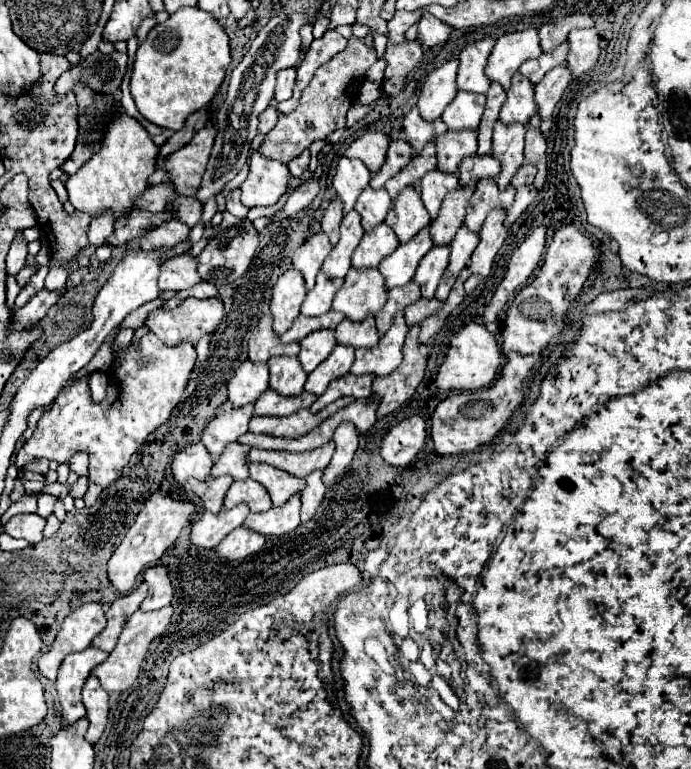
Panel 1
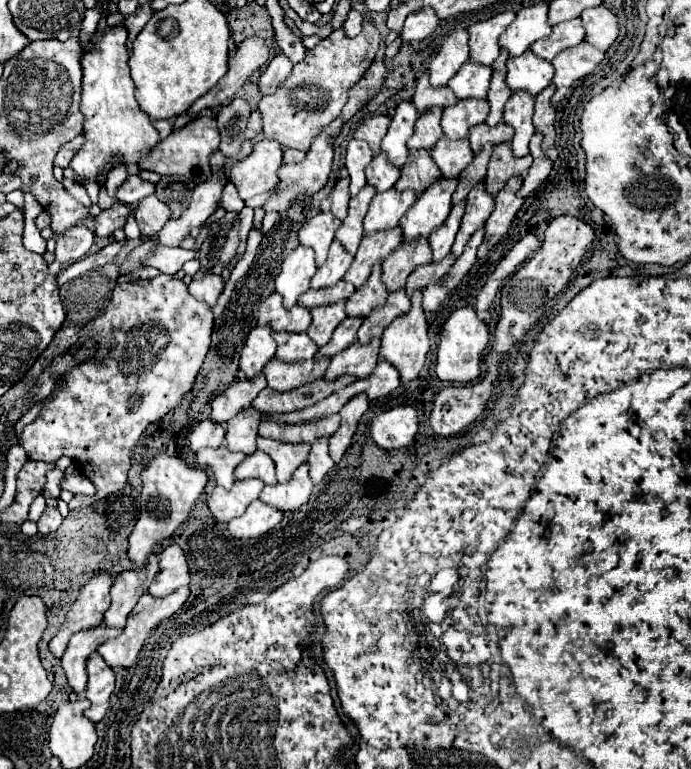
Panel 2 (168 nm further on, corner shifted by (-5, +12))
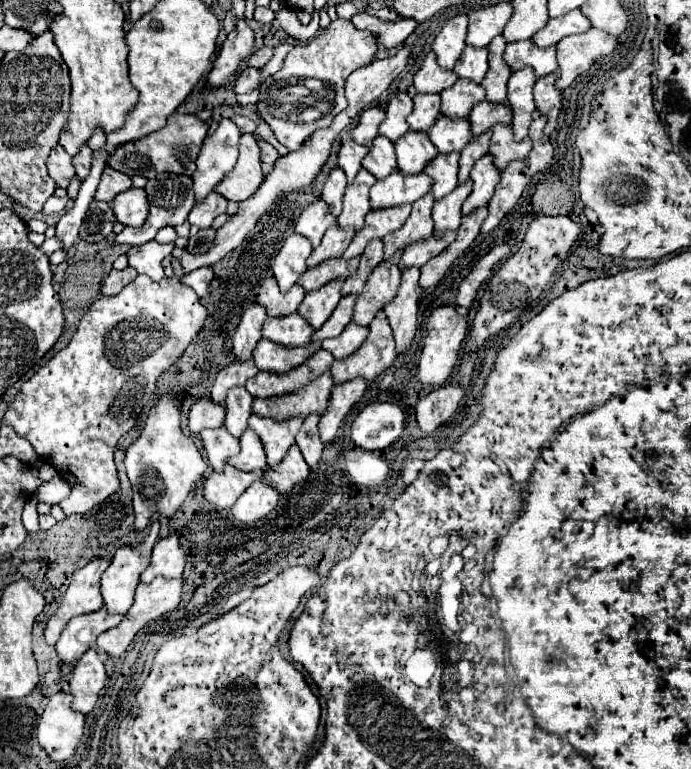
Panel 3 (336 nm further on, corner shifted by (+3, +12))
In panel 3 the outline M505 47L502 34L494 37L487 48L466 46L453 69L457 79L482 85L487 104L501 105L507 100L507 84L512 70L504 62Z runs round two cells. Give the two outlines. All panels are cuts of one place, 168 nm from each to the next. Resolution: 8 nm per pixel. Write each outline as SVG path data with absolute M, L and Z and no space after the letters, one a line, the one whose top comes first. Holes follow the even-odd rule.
M497 35L488 45L489 69L486 72L482 87L485 89L485 101L491 105L505 104L507 100L507 84L512 70L504 62L503 54L506 40Z
M466 46L453 72L459 80L470 80L482 84L488 69L488 48L478 49Z

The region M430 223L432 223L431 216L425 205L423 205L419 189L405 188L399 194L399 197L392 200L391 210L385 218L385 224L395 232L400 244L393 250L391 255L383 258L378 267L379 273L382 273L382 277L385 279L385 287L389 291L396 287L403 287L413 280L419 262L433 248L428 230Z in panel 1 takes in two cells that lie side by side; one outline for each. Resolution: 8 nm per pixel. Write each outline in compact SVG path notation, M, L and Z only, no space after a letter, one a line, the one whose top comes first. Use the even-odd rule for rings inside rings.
M405 188L399 197L392 200L391 210L385 218L385 224L395 232L400 244L407 243L430 223L431 216L416 188Z
M428 227L412 237L407 243L399 244L391 255L383 258L378 271L385 279L385 287L389 291L403 287L413 280L419 262L433 248Z

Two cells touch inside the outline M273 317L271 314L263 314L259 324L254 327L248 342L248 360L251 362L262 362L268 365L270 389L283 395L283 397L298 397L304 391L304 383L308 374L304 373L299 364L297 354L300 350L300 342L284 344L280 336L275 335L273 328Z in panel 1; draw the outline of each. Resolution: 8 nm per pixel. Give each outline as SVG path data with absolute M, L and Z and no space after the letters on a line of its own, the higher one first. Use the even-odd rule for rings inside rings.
M263 314L259 324L254 327L248 342L248 360L267 364L271 357L296 357L300 350L300 342L284 344L280 336L275 335L271 314Z
M297 356L271 357L267 365L270 389L283 397L298 397L303 393L308 374L304 373Z

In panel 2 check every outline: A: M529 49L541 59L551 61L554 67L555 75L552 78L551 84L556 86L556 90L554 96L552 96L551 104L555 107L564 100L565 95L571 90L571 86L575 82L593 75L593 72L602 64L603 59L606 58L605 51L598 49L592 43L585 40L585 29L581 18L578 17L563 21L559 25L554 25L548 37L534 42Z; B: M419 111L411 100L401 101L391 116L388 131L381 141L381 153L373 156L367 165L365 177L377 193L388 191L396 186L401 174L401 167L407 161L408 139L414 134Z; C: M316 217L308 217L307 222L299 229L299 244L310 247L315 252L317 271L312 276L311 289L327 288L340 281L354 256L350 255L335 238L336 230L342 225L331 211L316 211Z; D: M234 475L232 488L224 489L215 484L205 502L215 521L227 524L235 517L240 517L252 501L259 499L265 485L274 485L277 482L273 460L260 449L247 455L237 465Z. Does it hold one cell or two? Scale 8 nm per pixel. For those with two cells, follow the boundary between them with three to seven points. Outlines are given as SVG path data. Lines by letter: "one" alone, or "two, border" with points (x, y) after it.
A: two, border (584, 40), (562, 50), (551, 62)
B: two, border (381, 150), (391, 162), (400, 168)
C: two, border (335, 238), (327, 250), (325, 261), (317, 267)
D: two, border (235, 480), (252, 477), (260, 479), (265, 484)

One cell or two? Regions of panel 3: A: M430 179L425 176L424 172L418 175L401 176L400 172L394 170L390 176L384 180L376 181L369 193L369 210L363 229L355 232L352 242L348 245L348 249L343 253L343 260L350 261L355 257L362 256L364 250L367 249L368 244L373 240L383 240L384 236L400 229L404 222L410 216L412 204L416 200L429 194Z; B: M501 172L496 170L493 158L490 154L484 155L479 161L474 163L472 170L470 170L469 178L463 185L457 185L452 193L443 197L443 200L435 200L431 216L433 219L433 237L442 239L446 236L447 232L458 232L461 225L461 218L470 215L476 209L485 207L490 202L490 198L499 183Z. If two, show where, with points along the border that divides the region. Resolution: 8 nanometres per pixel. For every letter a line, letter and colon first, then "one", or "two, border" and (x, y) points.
A: two, border (410, 204), (398, 204), (394, 207), (370, 211)
B: two, border (469, 178), (472, 183), (471, 191), (461, 204), (461, 217)

